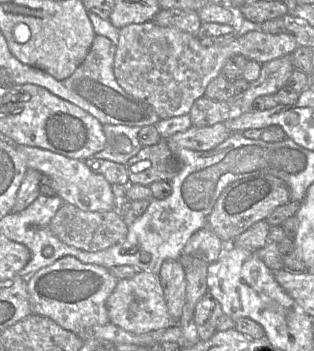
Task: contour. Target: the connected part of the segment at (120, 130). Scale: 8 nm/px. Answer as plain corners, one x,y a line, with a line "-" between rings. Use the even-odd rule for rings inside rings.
103,125
105,148
92,157
126,165
128,160
142,148
138,139
140,129
127,125

